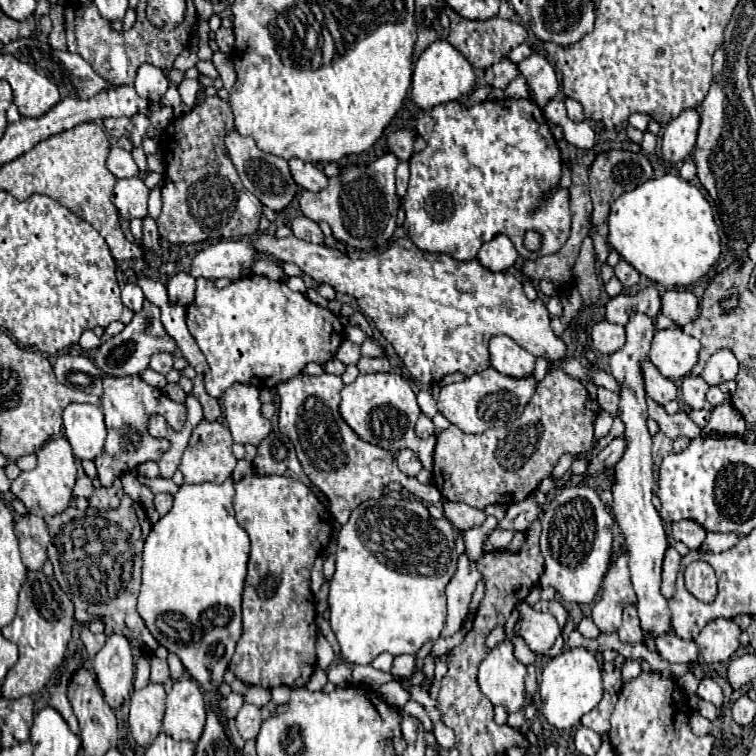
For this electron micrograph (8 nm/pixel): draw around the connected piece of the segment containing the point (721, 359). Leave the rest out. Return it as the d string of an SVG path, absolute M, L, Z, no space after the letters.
M719 350L707 360L701 376L709 386L717 386L725 380L733 380L737 376L737 358L733 356L731 350Z

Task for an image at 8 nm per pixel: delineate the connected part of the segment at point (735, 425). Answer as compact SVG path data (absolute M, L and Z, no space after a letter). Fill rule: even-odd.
M725 402L725 404L713 408L711 420L701 430L701 434L709 434L713 438L737 434L737 438L743 438L745 430L747 430L747 426L745 426L745 420L741 418L741 414L729 402Z

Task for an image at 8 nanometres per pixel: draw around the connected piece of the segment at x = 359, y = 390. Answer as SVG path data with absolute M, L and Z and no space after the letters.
M393 372L387 374L359 374L353 384L343 386L341 390L341 416L349 424L349 428L365 442L375 444L389 452L399 452L403 448L411 448L419 454L423 468L433 468L433 448L435 442L421 440L415 436L415 422L421 414L415 394L411 386Z

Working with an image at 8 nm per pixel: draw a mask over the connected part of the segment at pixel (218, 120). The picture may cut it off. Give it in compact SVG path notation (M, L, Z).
M207 96L203 102L195 104L195 108L175 120L169 122L165 128L165 134L161 136L161 152L165 158L165 182L169 186L161 186L161 200L163 200L163 212L157 218L159 236L171 244L193 244L203 240L231 240L241 236L251 236L257 232L259 216L253 220L241 218L237 212L237 192L243 190L243 184L239 180L239 174L225 150L225 134L235 128L233 112L229 102L221 100L219 96Z

